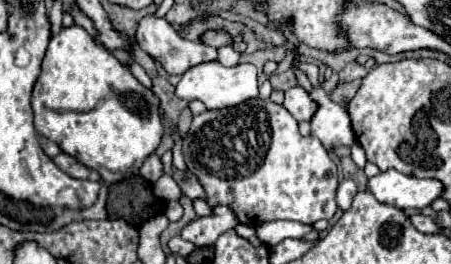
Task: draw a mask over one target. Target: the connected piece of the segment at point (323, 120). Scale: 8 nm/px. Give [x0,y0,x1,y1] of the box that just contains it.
[293,51,355,151]

